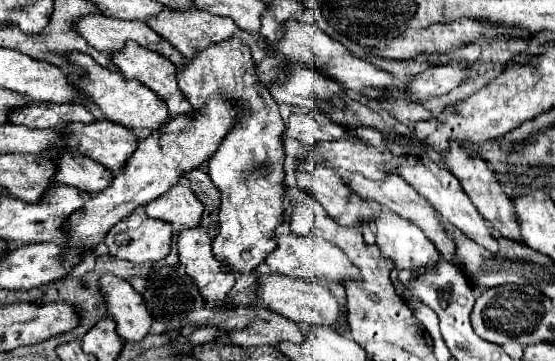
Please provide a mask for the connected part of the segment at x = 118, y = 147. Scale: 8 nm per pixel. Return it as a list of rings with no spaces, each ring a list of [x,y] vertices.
[[[97,120],[91,124],[71,122],[61,132],[67,148],[103,164],[113,174],[117,174],[125,166],[125,162],[137,148],[133,132],[109,120]]]

